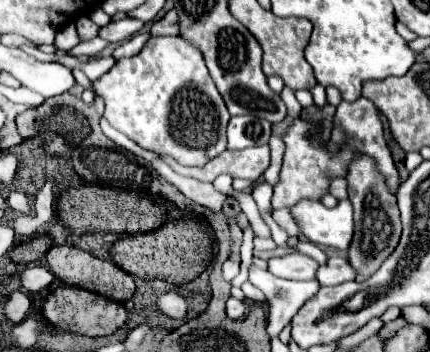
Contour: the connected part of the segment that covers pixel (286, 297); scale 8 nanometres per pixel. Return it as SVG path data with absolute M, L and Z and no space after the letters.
M257 264L249 266L249 282L255 284L265 292L269 298L269 318L267 318L267 332L269 336L279 336L283 326L295 316L305 300L319 292L319 282L293 282L281 280L271 276L267 268L259 268Z

